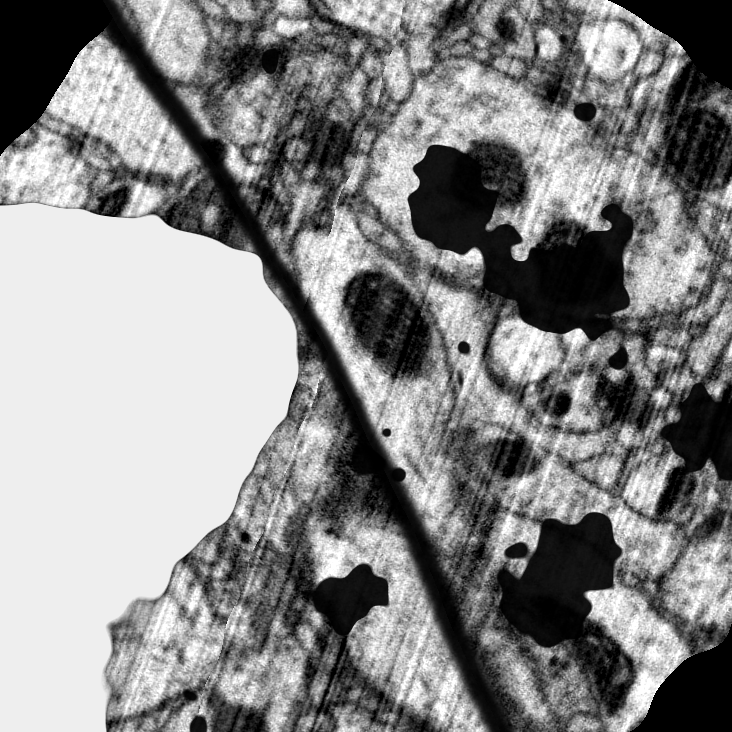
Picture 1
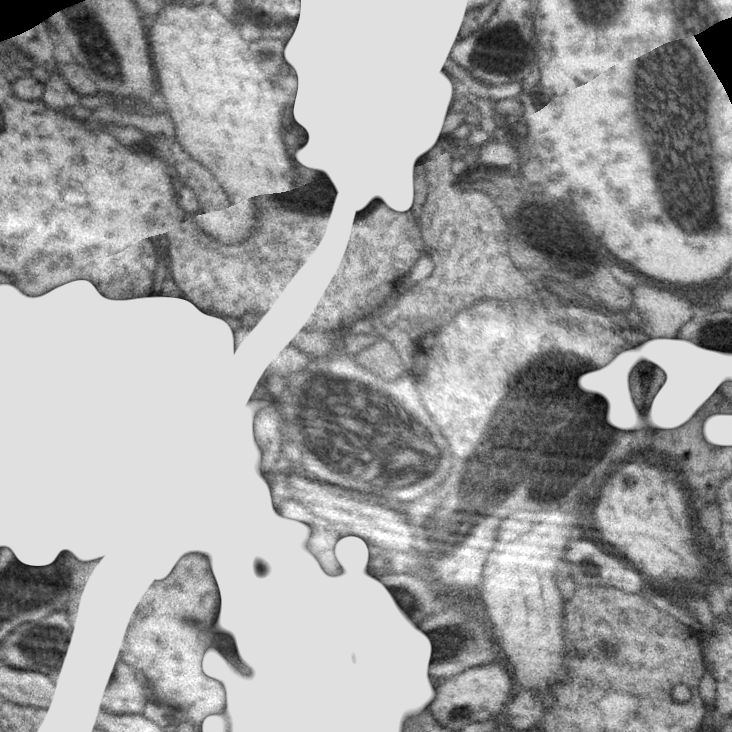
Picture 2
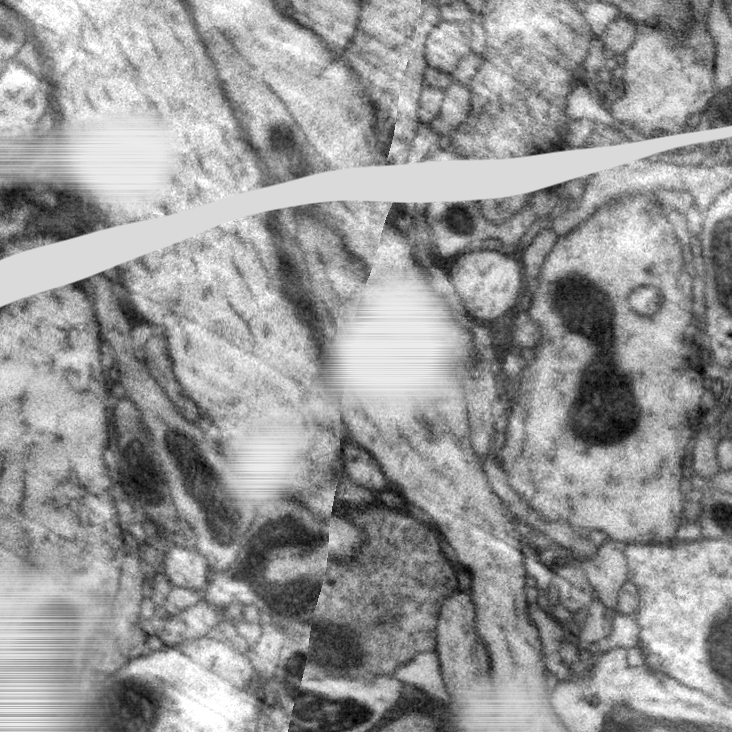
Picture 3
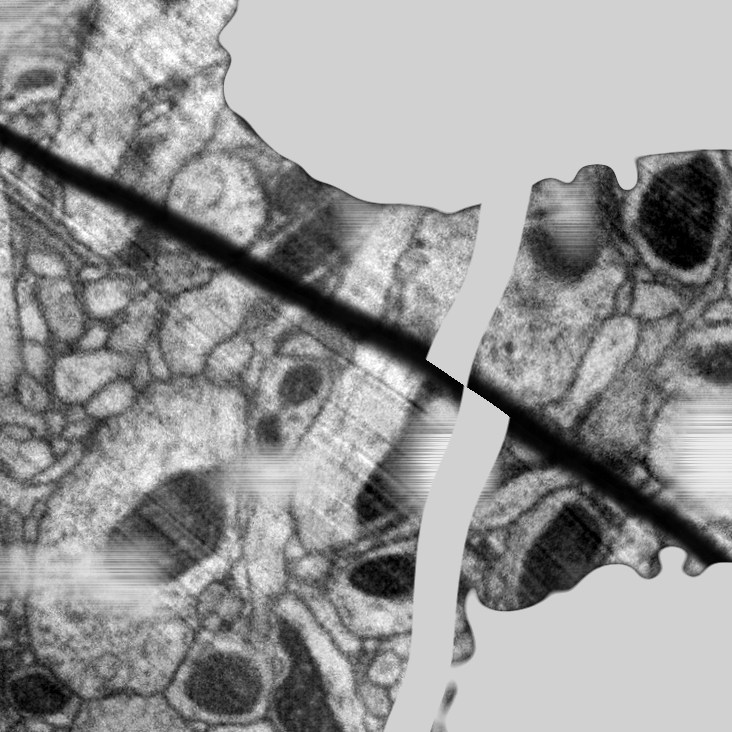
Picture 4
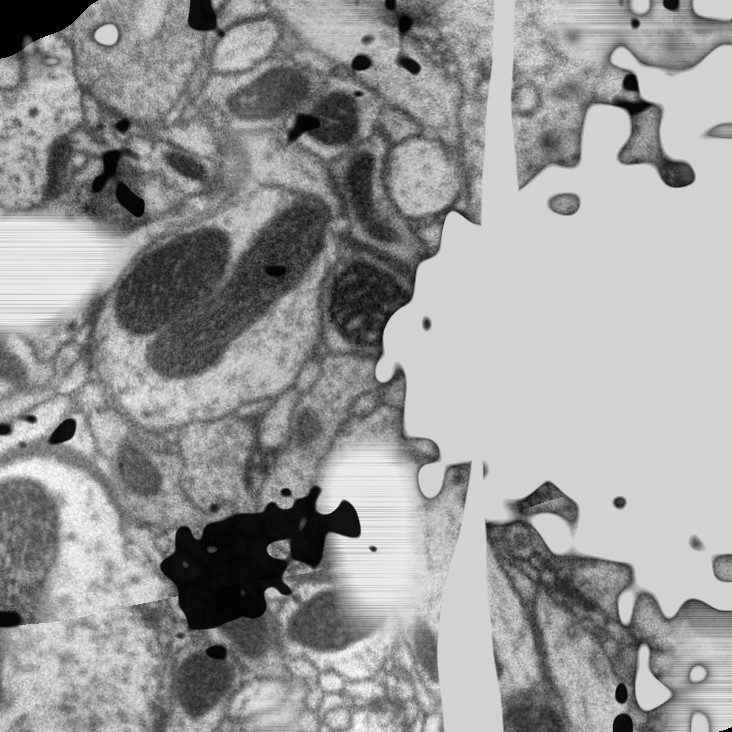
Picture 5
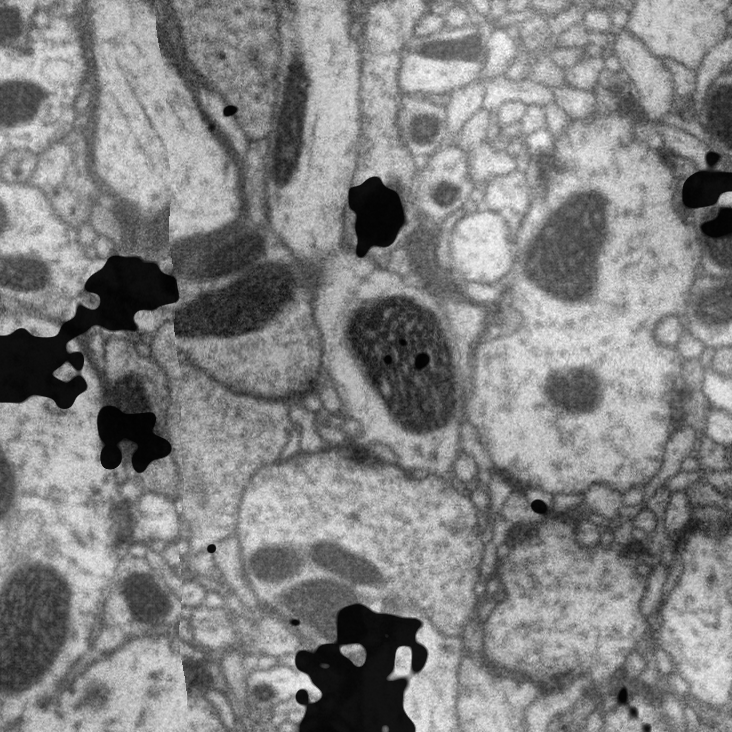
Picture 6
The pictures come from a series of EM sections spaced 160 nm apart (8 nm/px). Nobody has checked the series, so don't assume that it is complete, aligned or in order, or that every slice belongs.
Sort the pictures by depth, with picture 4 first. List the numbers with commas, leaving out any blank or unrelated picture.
4, 5, 2, 6, 1, 3

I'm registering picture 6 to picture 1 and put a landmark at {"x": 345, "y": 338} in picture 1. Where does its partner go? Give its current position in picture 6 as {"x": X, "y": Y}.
{"x": 386, "y": 406}

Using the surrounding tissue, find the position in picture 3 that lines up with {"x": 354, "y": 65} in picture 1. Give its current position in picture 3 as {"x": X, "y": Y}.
{"x": 623, "y": 594}

